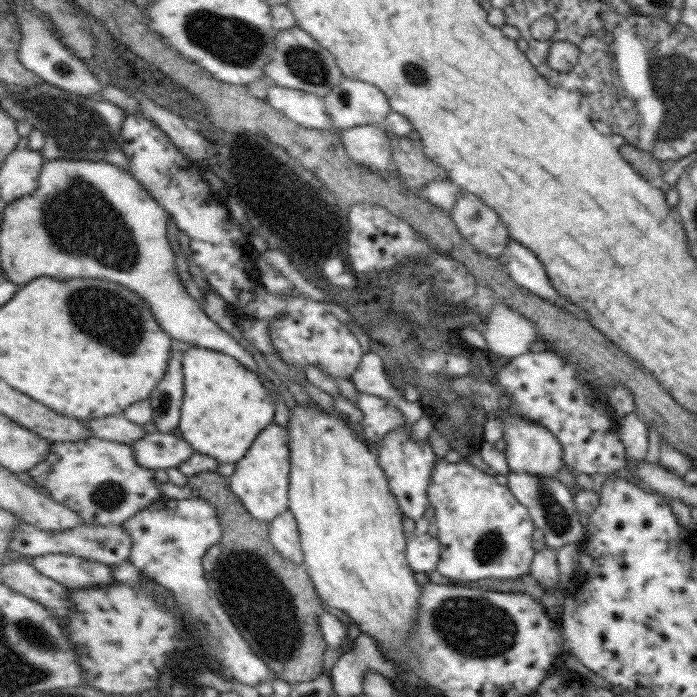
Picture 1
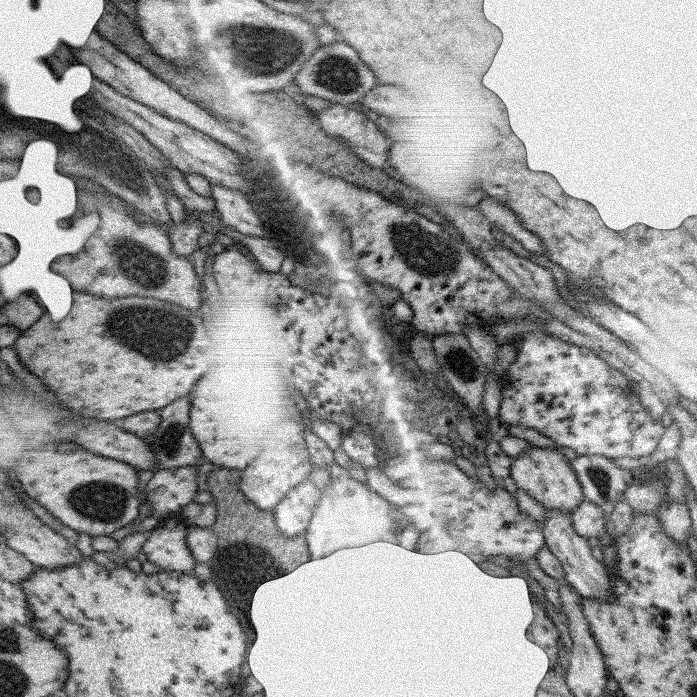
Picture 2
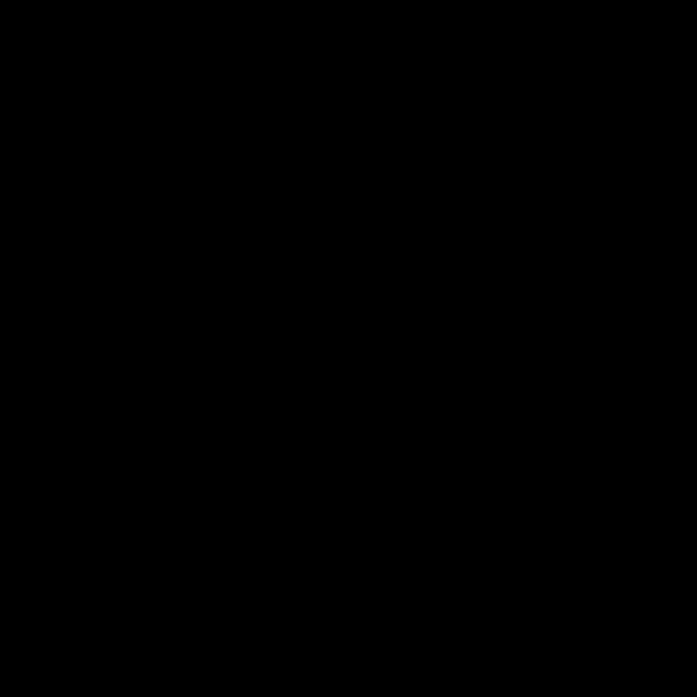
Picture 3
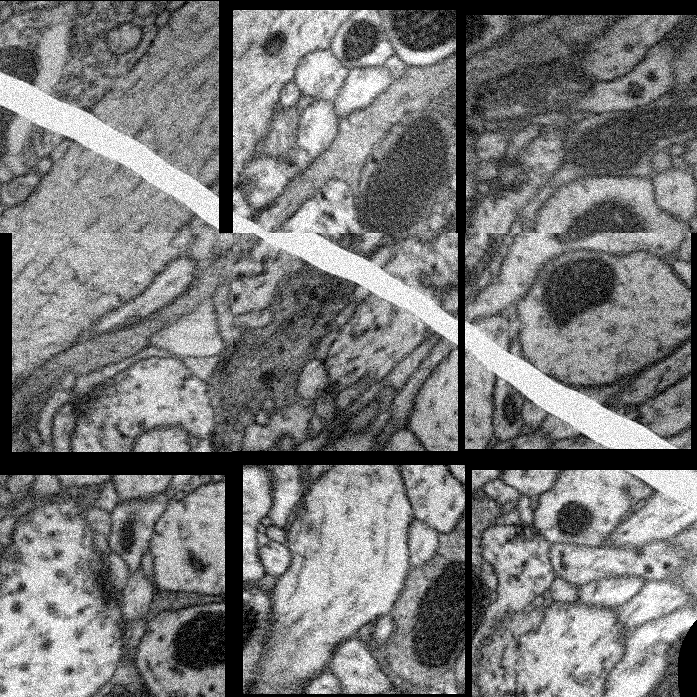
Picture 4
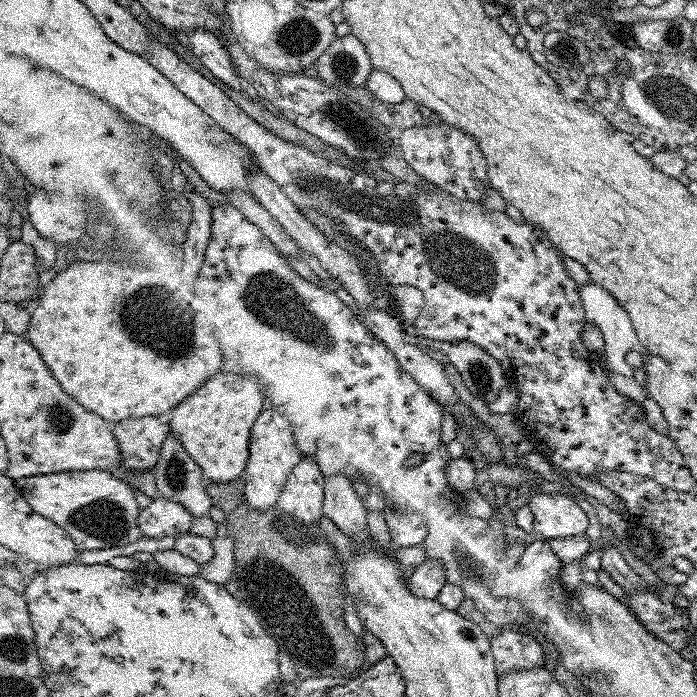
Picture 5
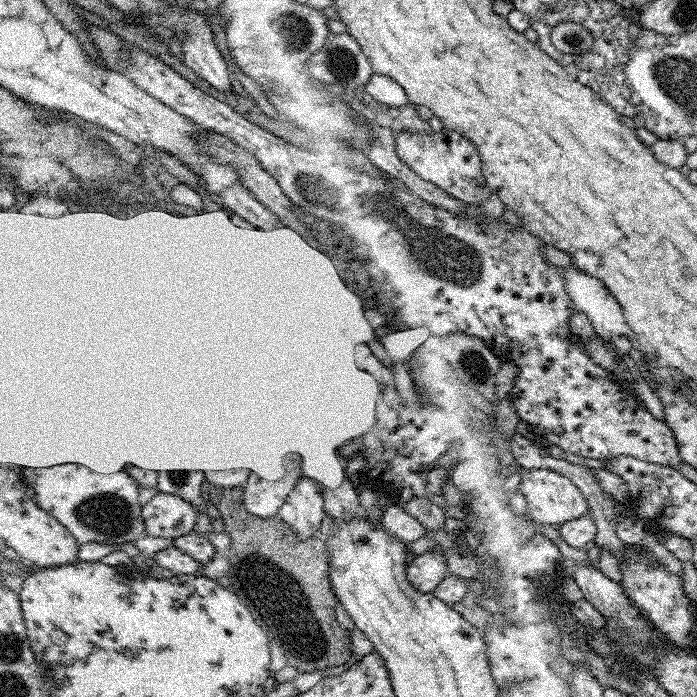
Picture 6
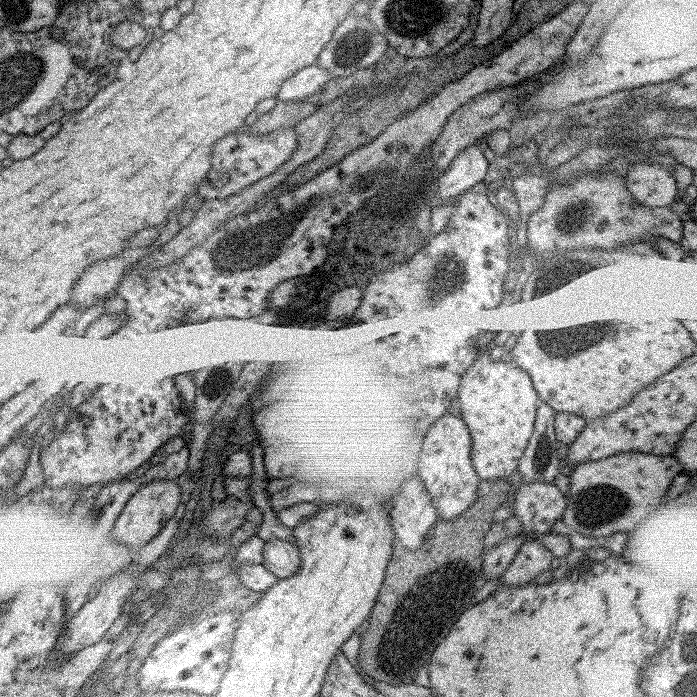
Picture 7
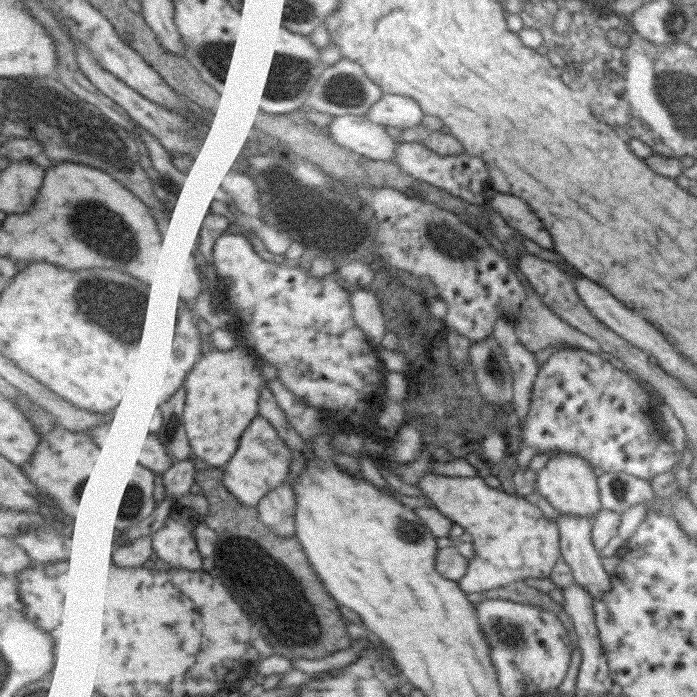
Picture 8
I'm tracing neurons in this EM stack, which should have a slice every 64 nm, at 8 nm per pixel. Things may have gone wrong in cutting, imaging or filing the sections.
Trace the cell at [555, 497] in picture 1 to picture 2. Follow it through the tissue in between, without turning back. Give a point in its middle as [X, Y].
[587, 577]

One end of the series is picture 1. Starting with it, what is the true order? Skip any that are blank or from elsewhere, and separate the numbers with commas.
1, 4, 8, 2, 7, 6, 5

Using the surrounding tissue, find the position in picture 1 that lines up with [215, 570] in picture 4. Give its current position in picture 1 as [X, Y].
[467, 557]

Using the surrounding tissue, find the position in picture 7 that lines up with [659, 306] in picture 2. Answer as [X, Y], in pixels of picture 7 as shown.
[35, 293]

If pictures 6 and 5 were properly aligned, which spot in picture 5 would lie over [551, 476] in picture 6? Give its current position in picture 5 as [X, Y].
[552, 491]

